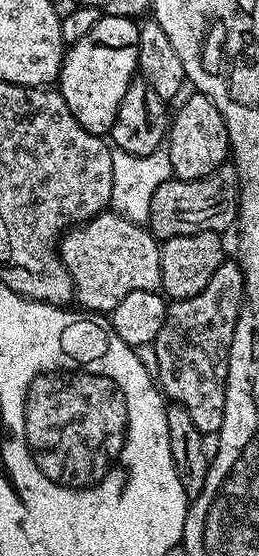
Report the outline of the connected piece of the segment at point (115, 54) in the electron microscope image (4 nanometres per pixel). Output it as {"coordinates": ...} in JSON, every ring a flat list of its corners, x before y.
{"coordinates":[[102,16,99,24,83,36,83,40,72,43,66,49,61,63,59,93,71,108,71,116,87,128,87,132,108,135,115,124,119,104,127,96,127,88,135,80,137,69,137,45,140,25,132,18]]}

